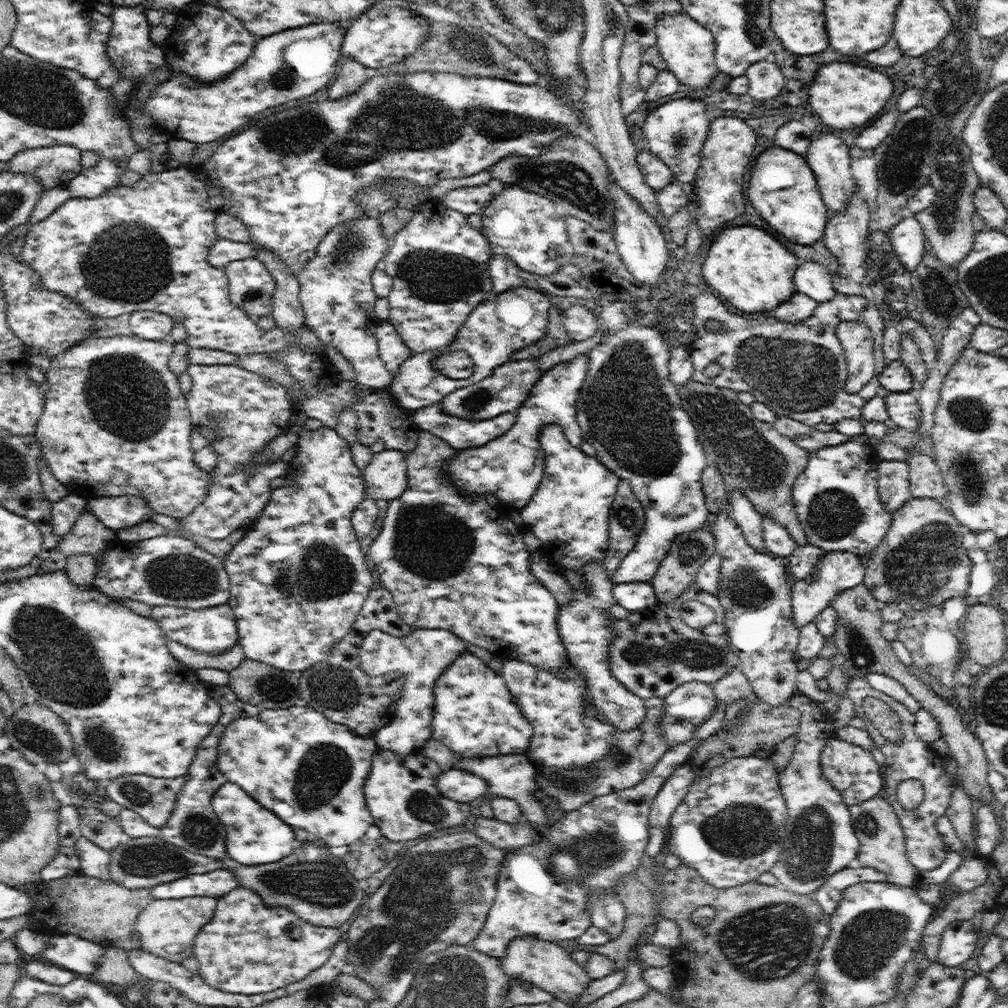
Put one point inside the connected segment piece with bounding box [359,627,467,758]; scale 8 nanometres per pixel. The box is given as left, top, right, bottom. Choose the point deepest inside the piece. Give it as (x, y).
(422, 656)

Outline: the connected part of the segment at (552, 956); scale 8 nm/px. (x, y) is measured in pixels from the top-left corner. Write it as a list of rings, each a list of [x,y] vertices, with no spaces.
[[[522,935],[510,941],[500,961],[503,971],[510,978],[531,982],[532,986],[551,992],[555,998],[569,1005],[581,997],[582,991],[587,989],[592,981],[580,963],[580,957],[572,959],[572,952],[564,947],[530,935]]]

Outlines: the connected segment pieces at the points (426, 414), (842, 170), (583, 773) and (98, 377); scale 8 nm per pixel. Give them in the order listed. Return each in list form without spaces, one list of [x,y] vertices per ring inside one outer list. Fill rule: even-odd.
[[[442,402],[423,407],[416,410],[412,415],[411,423],[419,430],[426,431],[443,441],[446,441],[453,449],[462,450],[484,446],[487,442],[494,440],[498,436],[502,436],[511,426],[516,422],[517,410],[512,410],[507,413],[499,414],[494,418],[487,418],[486,420],[464,420],[451,414],[446,414],[442,409]]]
[[[824,132],[820,138],[814,136],[805,154],[805,159],[816,175],[817,185],[830,214],[847,209],[850,197],[857,185],[850,169],[851,157],[848,150],[849,146],[837,134]]]
[[[653,696],[645,701],[647,708],[646,716],[634,730],[617,730],[614,745],[608,751],[608,755],[602,757],[602,761],[596,761],[586,767],[572,767],[572,769],[562,769],[553,775],[544,775],[542,765],[534,762],[530,752],[525,755],[530,760],[530,764],[536,767],[536,786],[538,790],[556,798],[560,810],[566,814],[584,806],[593,798],[612,794],[626,788],[631,788],[642,782],[644,778],[656,767],[656,764],[664,757],[668,751],[668,746],[664,742],[663,732],[659,729],[659,722],[663,715],[665,697]]]
[[[93,334],[84,341],[71,346],[62,354],[51,359],[51,365],[46,372],[46,379],[50,383],[49,393],[45,394],[44,410],[40,415],[35,428],[35,438],[41,446],[46,462],[52,474],[62,482],[65,492],[74,492],[78,496],[86,497],[87,500],[96,497],[117,497],[130,495],[142,497],[155,513],[166,514],[180,520],[187,517],[206,498],[211,481],[210,472],[200,470],[193,461],[195,453],[191,449],[190,437],[193,430],[191,414],[188,410],[185,394],[182,394],[179,385],[179,377],[170,371],[168,360],[175,351],[174,343],[167,341],[150,341],[136,336],[112,336],[112,338],[100,338]]]

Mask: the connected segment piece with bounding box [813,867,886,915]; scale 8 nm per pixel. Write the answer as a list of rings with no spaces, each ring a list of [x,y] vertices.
[[[860,867],[839,870],[826,880],[818,890],[813,894],[818,904],[826,914],[834,914],[844,890],[848,890],[850,886],[858,884],[858,882],[885,882],[886,876],[872,867]]]

